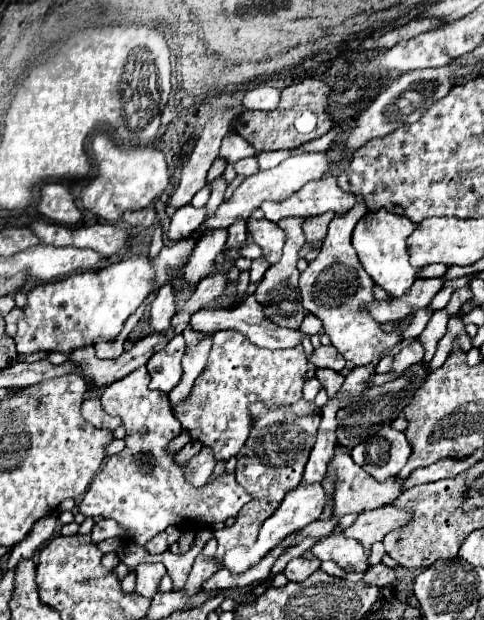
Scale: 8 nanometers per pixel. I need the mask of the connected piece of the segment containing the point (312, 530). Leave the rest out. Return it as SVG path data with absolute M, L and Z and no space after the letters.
M329 518L329 520L317 520L313 524L309 524L305 530L299 530L301 538L297 540L297 544L307 538L307 536L313 536L313 538L325 538L331 534L331 530L335 528L335 518Z

